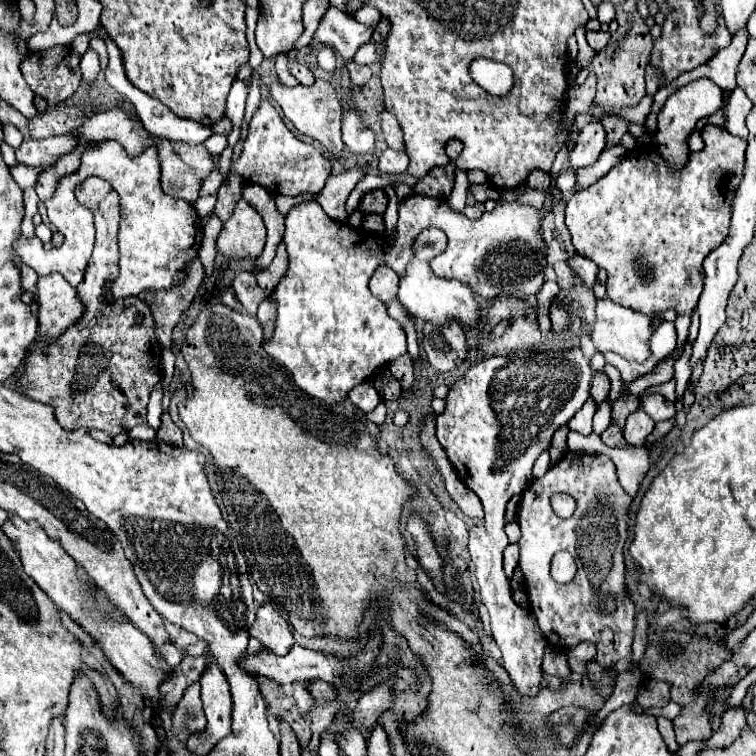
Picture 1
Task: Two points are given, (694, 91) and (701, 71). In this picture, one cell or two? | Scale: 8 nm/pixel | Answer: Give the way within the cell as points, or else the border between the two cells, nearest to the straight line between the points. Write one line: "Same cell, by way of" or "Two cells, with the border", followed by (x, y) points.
Two cells, with the border (656, 131), (657, 116), (661, 108), (665, 105), (667, 98), (677, 92), (679, 88), (701, 78), (709, 78), (709, 80), (712, 80), (721, 88)

